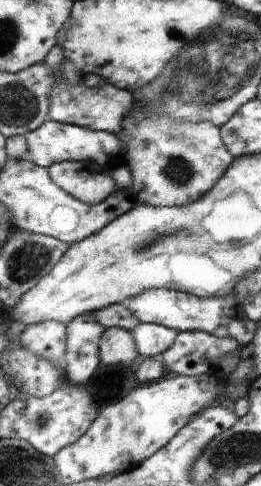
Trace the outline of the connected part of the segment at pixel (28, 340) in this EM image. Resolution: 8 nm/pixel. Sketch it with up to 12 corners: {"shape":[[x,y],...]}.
{"shape":[[44,321],[27,326],[20,344],[63,366],[66,326]]}

